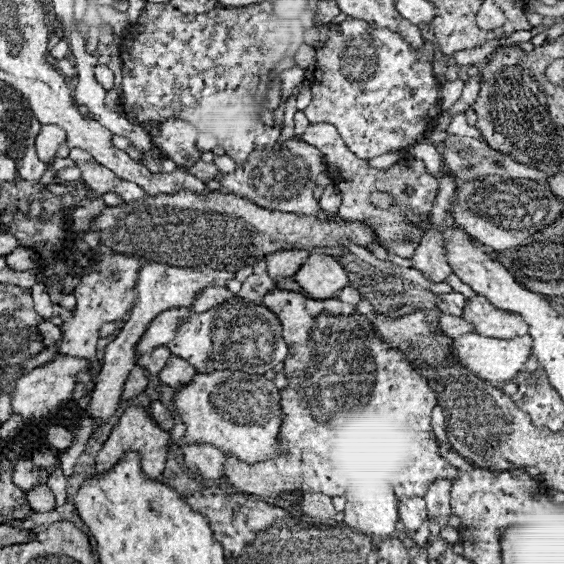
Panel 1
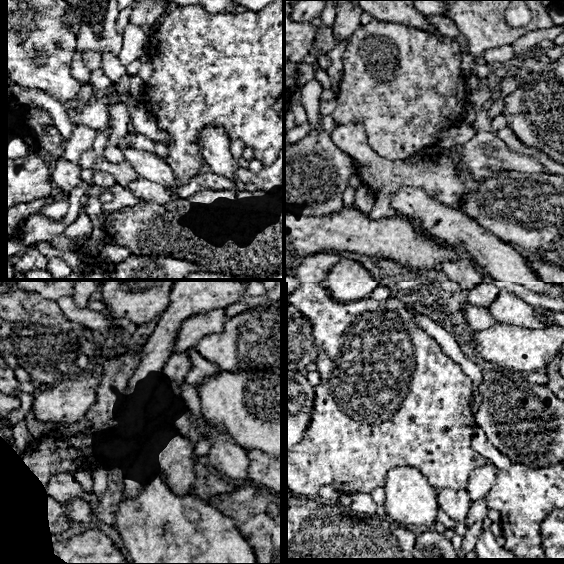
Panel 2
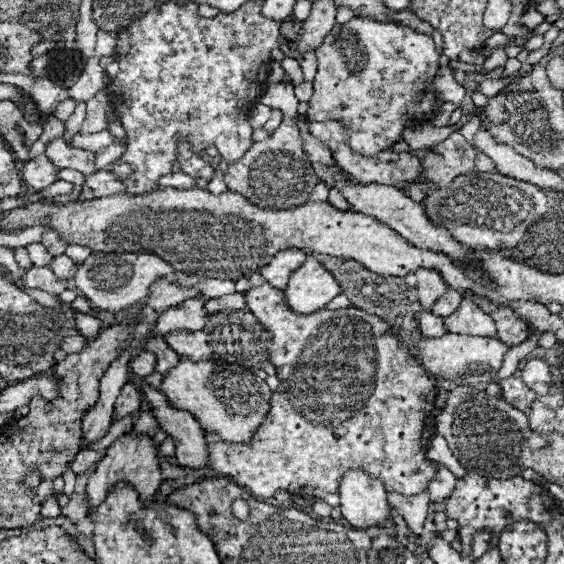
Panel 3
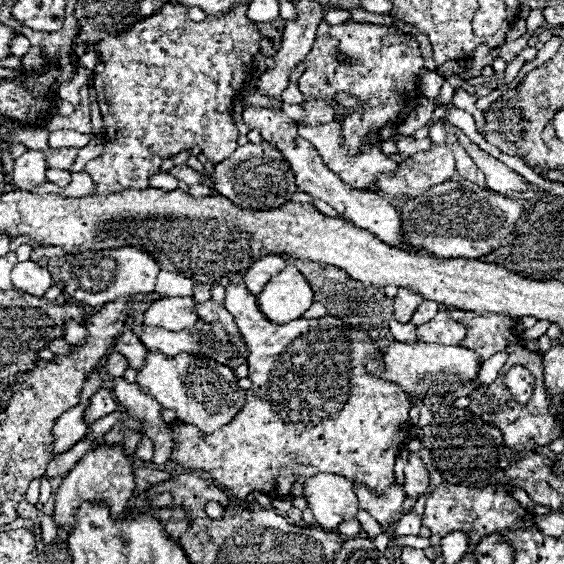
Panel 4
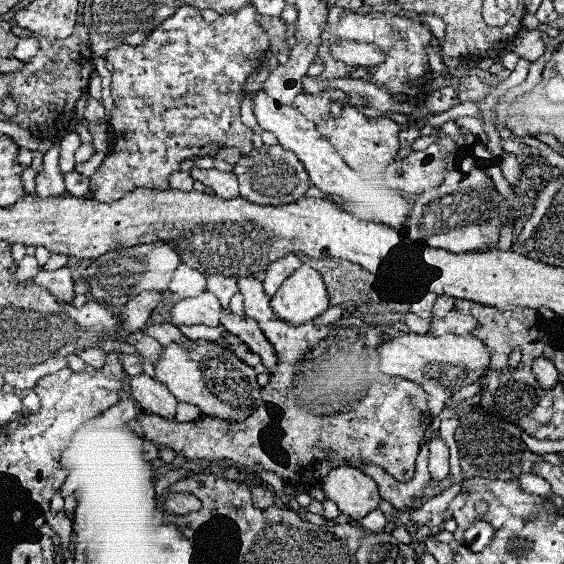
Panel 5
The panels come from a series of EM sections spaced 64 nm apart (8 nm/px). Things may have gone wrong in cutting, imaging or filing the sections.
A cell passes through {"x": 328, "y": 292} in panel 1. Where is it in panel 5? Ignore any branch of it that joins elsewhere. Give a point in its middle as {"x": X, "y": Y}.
{"x": 303, "y": 298}

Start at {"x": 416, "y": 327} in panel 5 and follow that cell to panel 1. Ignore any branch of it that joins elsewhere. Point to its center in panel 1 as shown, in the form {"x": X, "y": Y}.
{"x": 452, "y": 326}

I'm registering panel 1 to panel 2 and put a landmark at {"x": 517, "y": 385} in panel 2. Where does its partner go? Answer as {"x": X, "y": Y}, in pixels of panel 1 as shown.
{"x": 479, "y": 394}

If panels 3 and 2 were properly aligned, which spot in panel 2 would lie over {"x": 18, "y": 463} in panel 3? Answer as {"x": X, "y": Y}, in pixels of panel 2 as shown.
{"x": 49, "y": 473}

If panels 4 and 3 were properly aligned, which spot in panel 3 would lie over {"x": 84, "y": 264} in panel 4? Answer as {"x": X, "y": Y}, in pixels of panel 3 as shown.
{"x": 102, "y": 266}

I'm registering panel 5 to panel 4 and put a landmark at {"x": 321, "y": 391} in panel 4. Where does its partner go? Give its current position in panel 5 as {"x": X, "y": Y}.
{"x": 343, "y": 386}

